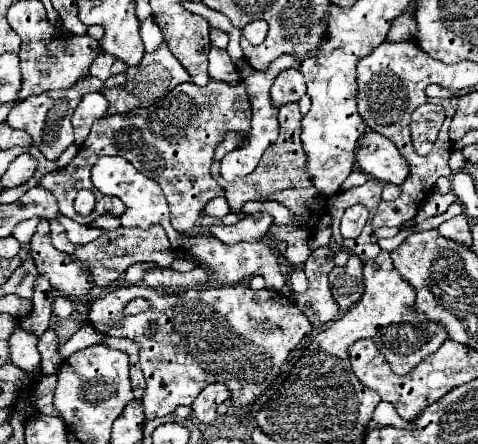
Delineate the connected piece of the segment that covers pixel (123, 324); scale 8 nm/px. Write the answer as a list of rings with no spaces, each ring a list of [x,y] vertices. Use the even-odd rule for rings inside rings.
[[[138,285],[118,287],[116,291],[108,293],[104,299],[92,301],[88,319],[94,325],[94,329],[104,333],[104,335],[128,337],[128,339],[138,343],[140,365],[142,365],[142,373],[146,377],[146,389],[144,389],[144,397],[142,397],[146,419],[164,417],[164,415],[172,413],[178,405],[192,405],[192,401],[198,397],[198,393],[214,381],[226,383],[226,387],[232,393],[232,401],[236,405],[254,403],[254,399],[258,399],[276,381],[280,367],[286,361],[288,353],[312,329],[310,321],[282,293],[272,291],[272,289],[252,291],[244,285],[186,289],[186,291],[184,289],[148,289],[148,287],[138,287]],[[134,297],[144,297],[144,299],[148,297],[152,309],[138,313],[138,315],[132,315],[132,317],[124,317],[122,309]],[[150,321],[158,323],[160,329],[154,337],[144,339],[144,327]],[[270,325],[280,327],[282,331],[268,331]]]

